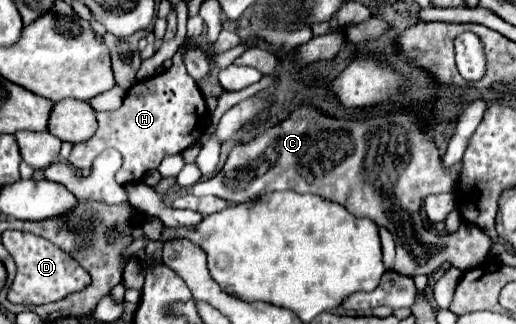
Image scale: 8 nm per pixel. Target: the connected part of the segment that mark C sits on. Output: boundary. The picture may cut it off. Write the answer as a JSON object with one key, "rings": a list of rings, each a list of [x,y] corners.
{"rings":[[[298,106],[298,108],[288,116],[288,120],[284,120],[282,124],[278,124],[278,126],[274,126],[274,128],[262,132],[260,136],[256,136],[256,138],[254,138],[252,142],[248,142],[248,144],[236,144],[236,146],[232,148],[232,152],[230,152],[230,156],[228,156],[224,168],[222,168],[214,178],[194,184],[194,186],[192,186],[192,194],[194,194],[194,196],[218,196],[218,198],[222,198],[222,200],[228,200],[230,204],[242,204],[242,202],[254,200],[254,198],[258,198],[258,196],[262,196],[262,194],[268,194],[268,192],[292,190],[292,192],[298,192],[298,194],[316,194],[316,196],[322,196],[322,198],[326,198],[326,200],[338,202],[338,204],[342,204],[346,210],[350,210],[356,218],[370,218],[370,220],[376,222],[378,226],[390,230],[390,234],[394,236],[394,242],[396,242],[396,264],[394,264],[394,270],[400,272],[400,274],[406,274],[406,276],[414,278],[414,276],[418,276],[418,274],[426,274],[426,276],[432,274],[432,272],[438,270],[446,260],[448,260],[452,266],[460,268],[462,272],[464,272],[464,270],[472,270],[472,268],[476,268],[476,264],[482,264],[482,262],[486,260],[488,252],[490,252],[490,246],[492,246],[492,244],[490,244],[488,236],[482,236],[482,234],[480,234],[478,228],[472,228],[472,226],[468,226],[468,224],[462,224],[460,230],[458,230],[456,234],[448,236],[448,234],[426,232],[426,228],[424,228],[424,224],[422,224],[422,218],[420,218],[420,204],[422,204],[422,200],[424,200],[428,194],[438,194],[438,192],[452,192],[452,194],[454,194],[454,190],[456,190],[456,180],[458,180],[458,178],[460,178],[460,164],[456,164],[456,166],[452,166],[452,168],[444,168],[444,164],[442,164],[442,160],[440,160],[440,154],[438,154],[438,148],[436,148],[434,144],[430,144],[428,134],[422,130],[420,120],[418,120],[418,116],[414,116],[414,114],[408,114],[408,112],[396,114],[396,112],[392,112],[392,114],[386,114],[386,116],[380,116],[380,118],[372,118],[372,120],[362,120],[362,122],[358,122],[356,118],[348,118],[348,120],[328,118],[328,116],[320,114],[316,108]]]}

